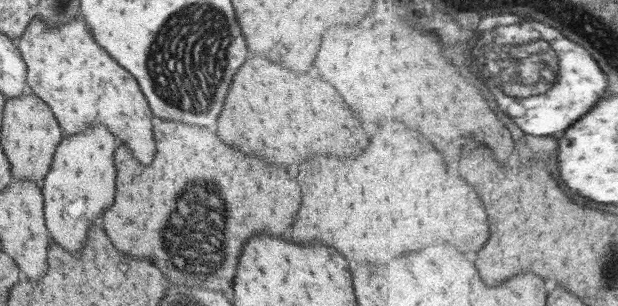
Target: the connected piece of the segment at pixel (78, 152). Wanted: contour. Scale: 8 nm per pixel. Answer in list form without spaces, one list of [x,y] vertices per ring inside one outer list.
[[[89,127],[83,133],[65,137],[53,153],[53,163],[41,187],[43,217],[49,237],[69,253],[81,249],[89,223],[113,203],[113,151],[115,139],[103,127]]]

